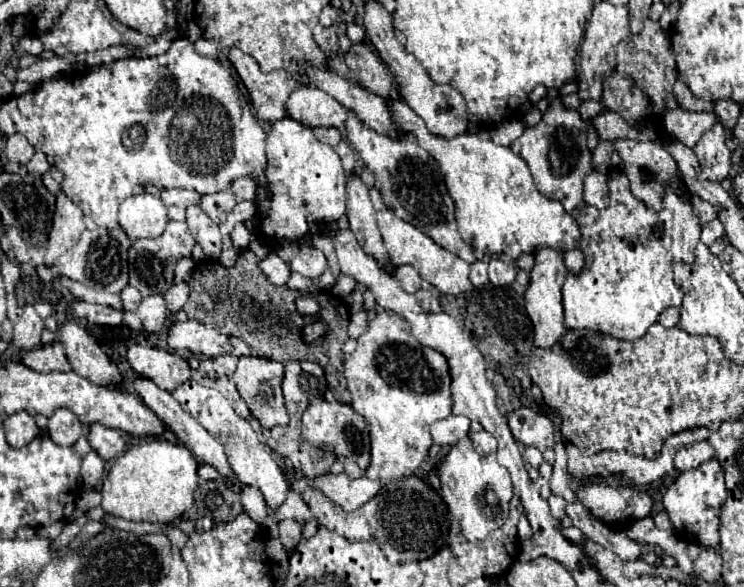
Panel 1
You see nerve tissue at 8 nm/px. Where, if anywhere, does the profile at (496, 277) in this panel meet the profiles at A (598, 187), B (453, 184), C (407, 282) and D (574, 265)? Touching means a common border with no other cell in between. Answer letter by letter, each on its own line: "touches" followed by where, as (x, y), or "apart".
A: apart
B: touches (499, 255)
C: apart
D: apart

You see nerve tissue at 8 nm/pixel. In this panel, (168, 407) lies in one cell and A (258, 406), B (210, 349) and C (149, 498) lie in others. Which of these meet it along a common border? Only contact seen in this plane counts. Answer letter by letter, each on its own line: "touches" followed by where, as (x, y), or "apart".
A: apart
B: apart
C: touches (191, 453)

